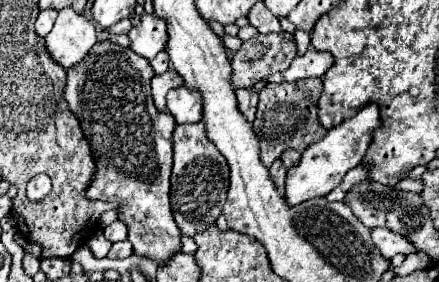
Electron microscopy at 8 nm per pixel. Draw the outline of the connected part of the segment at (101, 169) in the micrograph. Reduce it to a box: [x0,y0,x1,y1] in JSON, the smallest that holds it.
[64,42,180,264]

